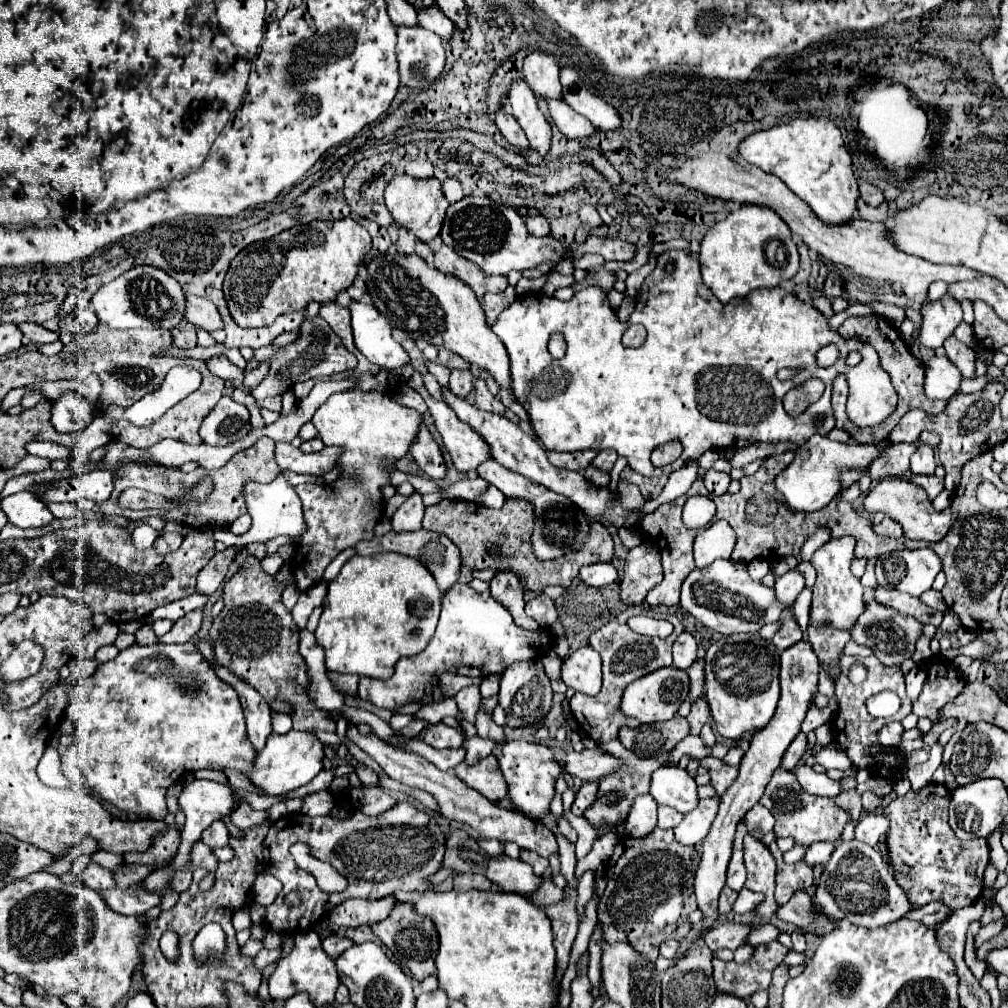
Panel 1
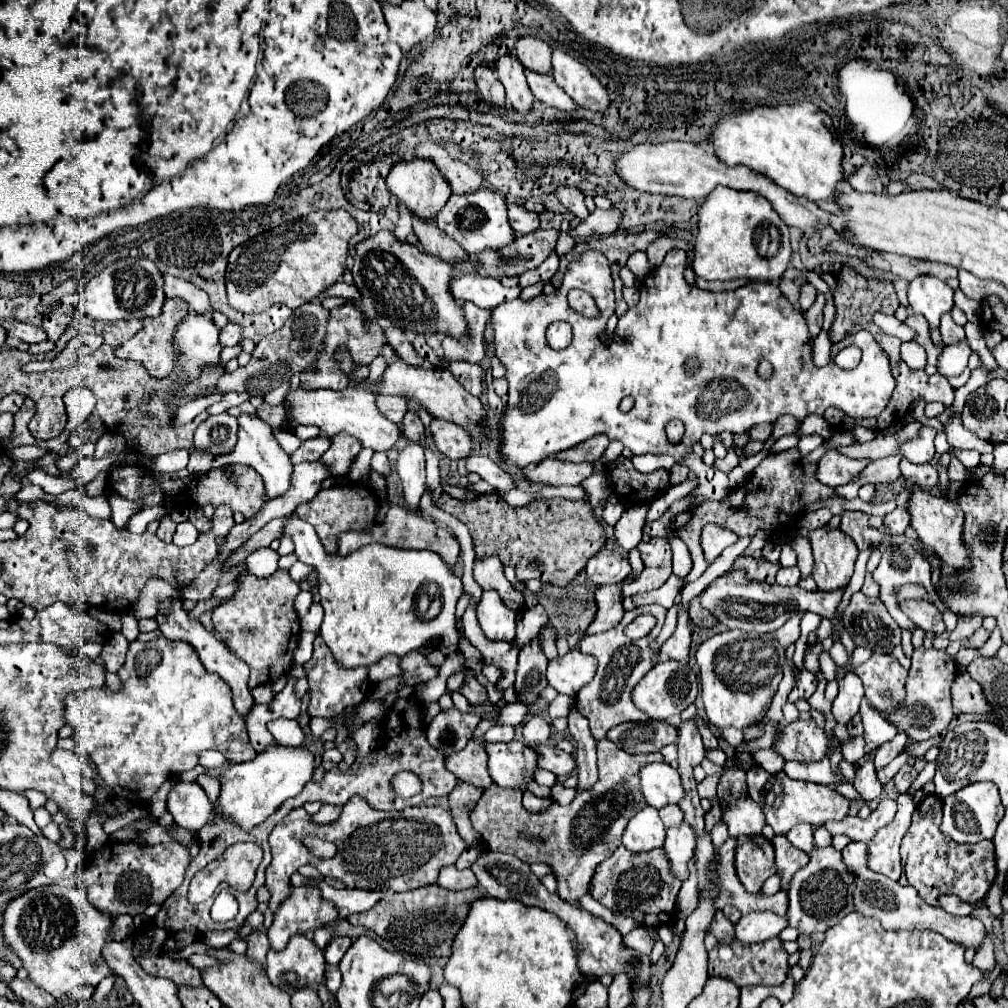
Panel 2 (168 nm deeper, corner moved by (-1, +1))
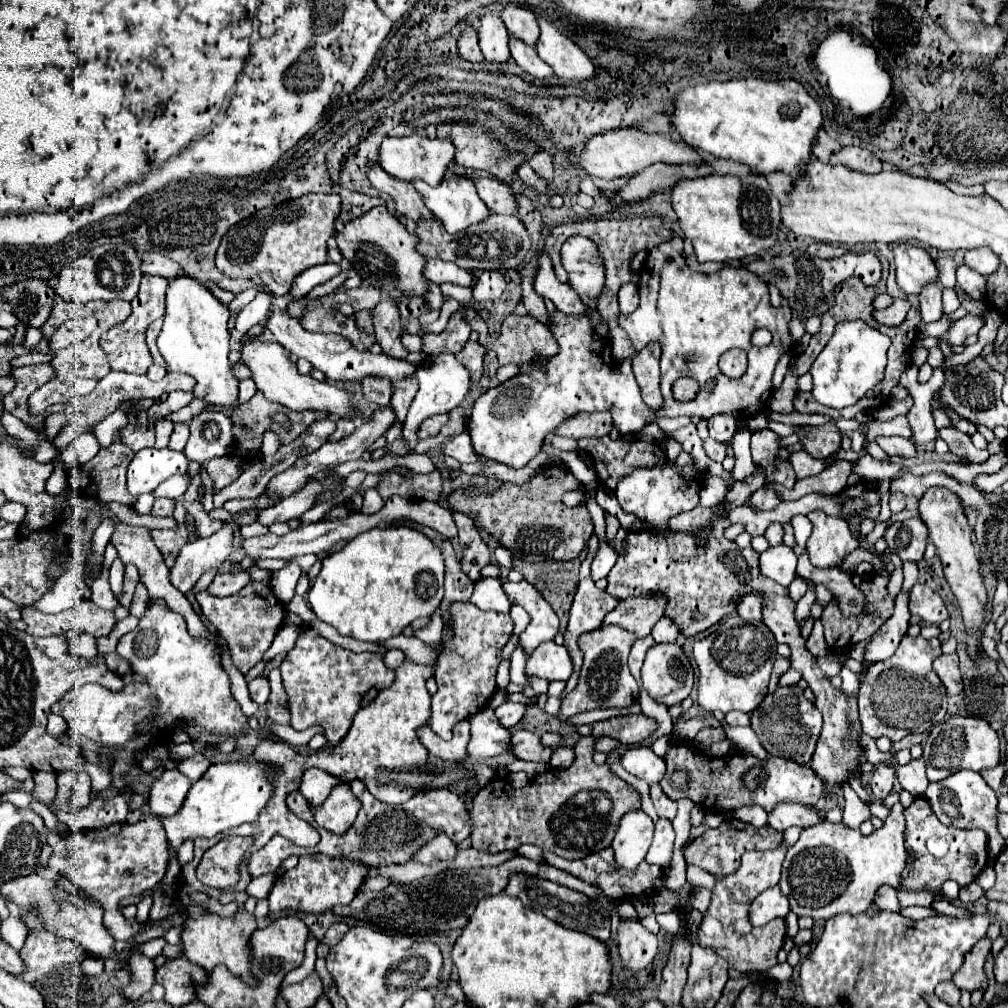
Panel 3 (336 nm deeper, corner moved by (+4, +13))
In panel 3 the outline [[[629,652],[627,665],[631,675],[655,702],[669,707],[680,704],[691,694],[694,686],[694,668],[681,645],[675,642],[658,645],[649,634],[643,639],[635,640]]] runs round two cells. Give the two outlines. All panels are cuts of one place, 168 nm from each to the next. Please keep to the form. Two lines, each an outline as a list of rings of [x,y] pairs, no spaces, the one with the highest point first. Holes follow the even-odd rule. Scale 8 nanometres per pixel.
[[[649,634],[643,639],[635,640],[633,647],[631,647],[631,651],[629,651],[627,665],[631,671],[631,675],[633,675],[640,686],[642,685],[641,668],[643,667],[647,651],[655,644],[653,637]]]
[[[660,643],[649,648],[641,668],[642,687],[651,699],[666,707],[680,704],[692,692],[694,668],[681,645],[677,643]]]

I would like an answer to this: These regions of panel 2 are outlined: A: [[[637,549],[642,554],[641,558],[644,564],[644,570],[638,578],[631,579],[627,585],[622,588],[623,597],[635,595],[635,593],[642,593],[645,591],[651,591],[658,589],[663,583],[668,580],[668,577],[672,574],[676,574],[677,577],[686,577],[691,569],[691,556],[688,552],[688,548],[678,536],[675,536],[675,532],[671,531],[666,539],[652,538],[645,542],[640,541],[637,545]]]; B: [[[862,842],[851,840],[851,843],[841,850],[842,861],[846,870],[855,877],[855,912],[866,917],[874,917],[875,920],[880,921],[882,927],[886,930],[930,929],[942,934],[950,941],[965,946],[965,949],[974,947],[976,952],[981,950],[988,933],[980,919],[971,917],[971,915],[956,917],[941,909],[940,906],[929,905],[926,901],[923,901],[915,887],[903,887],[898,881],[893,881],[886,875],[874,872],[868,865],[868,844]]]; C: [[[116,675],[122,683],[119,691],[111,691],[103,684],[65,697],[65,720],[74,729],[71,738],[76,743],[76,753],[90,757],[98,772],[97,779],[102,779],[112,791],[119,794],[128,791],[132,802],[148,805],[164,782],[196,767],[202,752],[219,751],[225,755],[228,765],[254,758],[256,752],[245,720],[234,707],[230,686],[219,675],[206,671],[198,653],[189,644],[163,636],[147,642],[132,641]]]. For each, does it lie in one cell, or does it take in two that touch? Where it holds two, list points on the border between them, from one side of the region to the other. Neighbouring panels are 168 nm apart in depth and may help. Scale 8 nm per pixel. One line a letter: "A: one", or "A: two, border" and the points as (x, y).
A: two, border (667, 539), (672, 551), (673, 573)
B: one
C: one

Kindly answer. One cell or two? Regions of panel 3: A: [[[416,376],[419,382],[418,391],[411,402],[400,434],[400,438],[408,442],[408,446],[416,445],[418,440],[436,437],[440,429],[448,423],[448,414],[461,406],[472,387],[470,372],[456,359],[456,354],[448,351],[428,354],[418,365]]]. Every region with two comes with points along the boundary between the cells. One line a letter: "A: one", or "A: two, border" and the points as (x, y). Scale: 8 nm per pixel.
A: two, border (447, 414), (438, 413), (425, 418), (417, 429), (416, 435), (418, 439)

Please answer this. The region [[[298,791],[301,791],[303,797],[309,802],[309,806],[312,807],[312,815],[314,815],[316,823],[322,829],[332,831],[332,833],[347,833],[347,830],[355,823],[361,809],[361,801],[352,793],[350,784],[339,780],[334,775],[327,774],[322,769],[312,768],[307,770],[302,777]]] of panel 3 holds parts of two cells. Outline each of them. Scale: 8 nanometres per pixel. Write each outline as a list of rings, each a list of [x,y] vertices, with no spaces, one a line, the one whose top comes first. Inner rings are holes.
[[[312,768],[303,775],[298,791],[301,791],[309,806],[314,808],[323,805],[323,802],[329,798],[331,790],[345,782],[322,769]]]
[[[345,782],[331,790],[323,805],[312,808],[312,815],[322,829],[344,834],[355,823],[360,809],[361,801],[352,793],[350,784]]]

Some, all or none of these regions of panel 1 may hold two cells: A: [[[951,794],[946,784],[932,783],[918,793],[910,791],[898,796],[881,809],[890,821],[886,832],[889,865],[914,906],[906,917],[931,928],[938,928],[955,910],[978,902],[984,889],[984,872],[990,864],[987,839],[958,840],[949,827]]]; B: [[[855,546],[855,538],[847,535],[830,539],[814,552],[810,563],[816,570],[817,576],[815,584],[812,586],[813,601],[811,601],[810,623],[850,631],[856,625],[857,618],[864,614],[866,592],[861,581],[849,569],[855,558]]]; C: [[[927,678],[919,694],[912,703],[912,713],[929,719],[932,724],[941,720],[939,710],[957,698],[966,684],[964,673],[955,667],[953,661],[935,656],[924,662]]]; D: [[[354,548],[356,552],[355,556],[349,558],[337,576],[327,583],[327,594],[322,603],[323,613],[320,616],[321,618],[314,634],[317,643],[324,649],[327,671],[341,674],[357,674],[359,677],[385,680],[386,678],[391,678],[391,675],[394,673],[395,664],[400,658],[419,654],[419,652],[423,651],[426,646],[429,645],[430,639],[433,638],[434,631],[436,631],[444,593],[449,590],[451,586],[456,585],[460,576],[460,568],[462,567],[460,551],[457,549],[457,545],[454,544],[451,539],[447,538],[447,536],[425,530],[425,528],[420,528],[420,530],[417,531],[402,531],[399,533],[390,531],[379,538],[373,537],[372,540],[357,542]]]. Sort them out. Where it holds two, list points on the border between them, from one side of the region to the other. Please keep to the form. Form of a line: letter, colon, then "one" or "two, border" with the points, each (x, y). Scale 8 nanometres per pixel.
A: two, border (914, 908), (932, 900), (940, 900), (953, 911)
B: one
C: one
D: two, border (356, 553), (368, 555), (388, 550), (412, 556), (429, 571), (438, 587), (444, 592)

